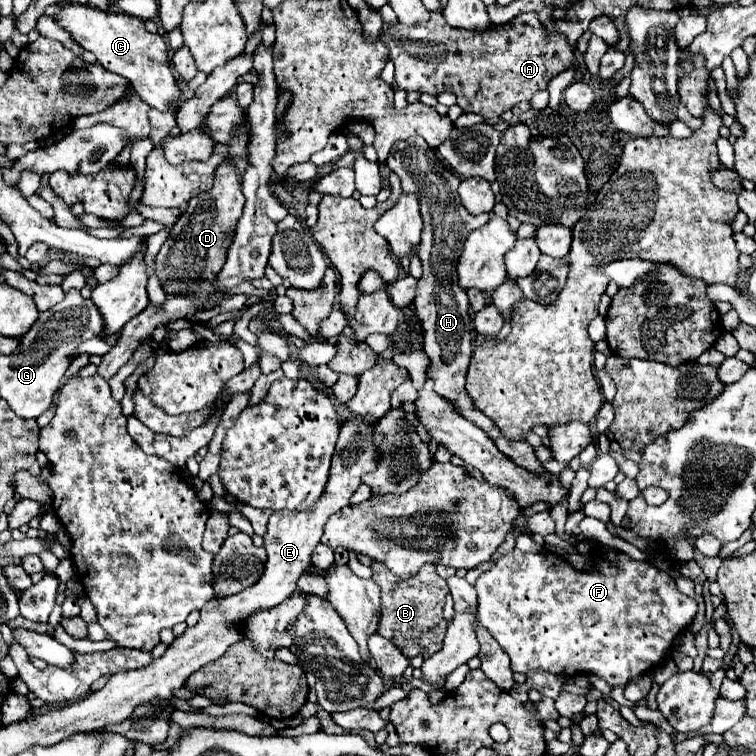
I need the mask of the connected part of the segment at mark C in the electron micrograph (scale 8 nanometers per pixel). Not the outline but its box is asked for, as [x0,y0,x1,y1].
[54,3,180,111]

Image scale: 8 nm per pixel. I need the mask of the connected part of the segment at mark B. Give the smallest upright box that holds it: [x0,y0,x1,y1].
[372,563,448,659]

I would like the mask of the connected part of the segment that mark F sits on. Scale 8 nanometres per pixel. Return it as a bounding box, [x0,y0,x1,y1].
[476,547,698,685]

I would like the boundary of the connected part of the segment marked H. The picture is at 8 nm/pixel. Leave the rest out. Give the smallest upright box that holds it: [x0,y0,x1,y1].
[388,137,548,475]

